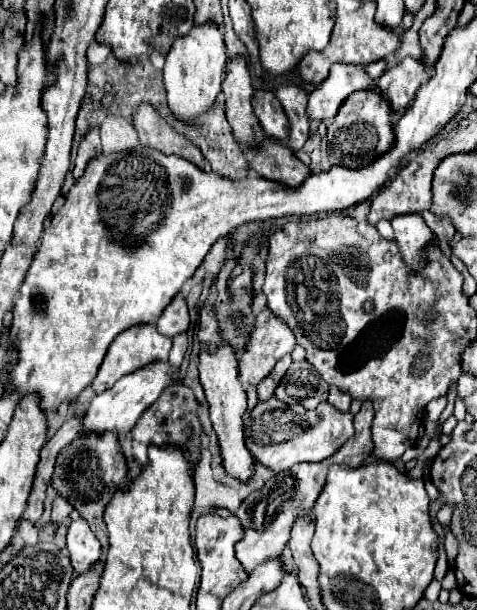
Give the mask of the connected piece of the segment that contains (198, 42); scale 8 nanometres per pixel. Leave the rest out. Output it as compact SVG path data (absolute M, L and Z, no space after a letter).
M207 22L199 28L193 28L187 36L175 38L173 48L165 56L163 83L168 106L179 122L193 126L195 120L213 106L215 98L221 94L225 64L227 52L221 28L217 24Z

